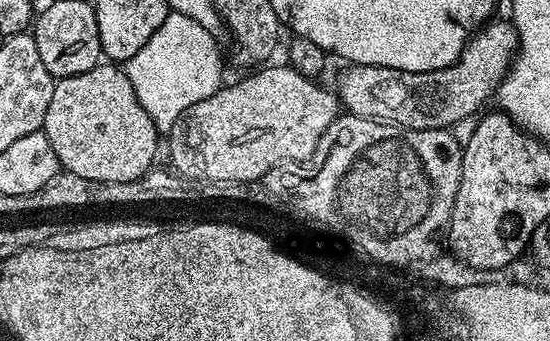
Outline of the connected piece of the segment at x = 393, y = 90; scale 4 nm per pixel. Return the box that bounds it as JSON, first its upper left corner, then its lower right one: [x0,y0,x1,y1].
[336,20,518,130]

